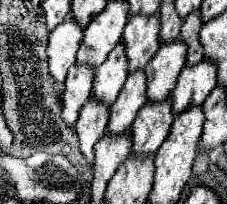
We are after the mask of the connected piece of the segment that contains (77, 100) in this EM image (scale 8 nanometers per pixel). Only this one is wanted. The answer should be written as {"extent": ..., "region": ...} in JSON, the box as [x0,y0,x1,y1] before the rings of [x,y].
{"extent":[63,64,93,126],"region":[[[75,64],[69,68],[67,80],[65,80],[65,92],[63,92],[63,120],[73,126],[81,106],[89,100],[93,88],[93,68]]]}

